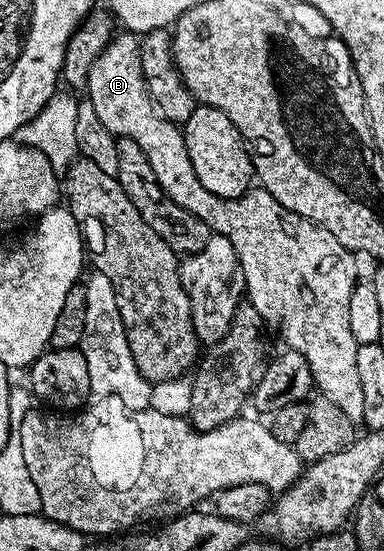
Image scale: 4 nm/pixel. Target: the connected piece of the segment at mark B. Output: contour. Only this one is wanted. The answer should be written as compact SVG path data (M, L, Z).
M120 32L113 36L108 46L94 60L89 70L86 87L87 101L94 104L94 112L98 112L98 120L106 124L106 128L117 140L129 138L146 152L146 160L150 160L150 168L154 168L154 176L170 196L178 208L186 208L202 224L212 229L213 235L230 240L234 244L234 252L240 261L240 270L244 274L244 288L247 305L253 306L265 323L273 322L284 337L283 345L290 350L302 352L306 356L306 364L310 364L310 372L315 389L323 397L334 400L334 404L351 418L354 424L363 421L363 391L358 373L358 346L354 332L350 329L350 295L359 279L357 255L344 245L334 240L326 228L317 222L306 220L290 208L282 208L270 192L263 188L250 188L240 198L223 198L210 188L202 188L202 180L198 180L198 172L194 172L194 164L190 164L190 152L186 152L186 140L183 129L171 122L156 109L150 92L146 88L146 80L142 72L142 56L140 55L140 38L131 32Z

